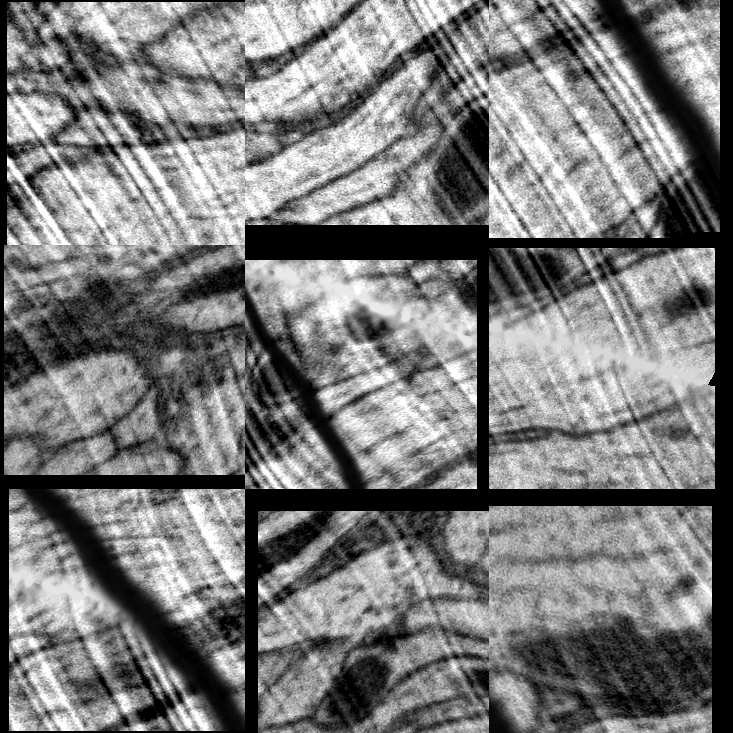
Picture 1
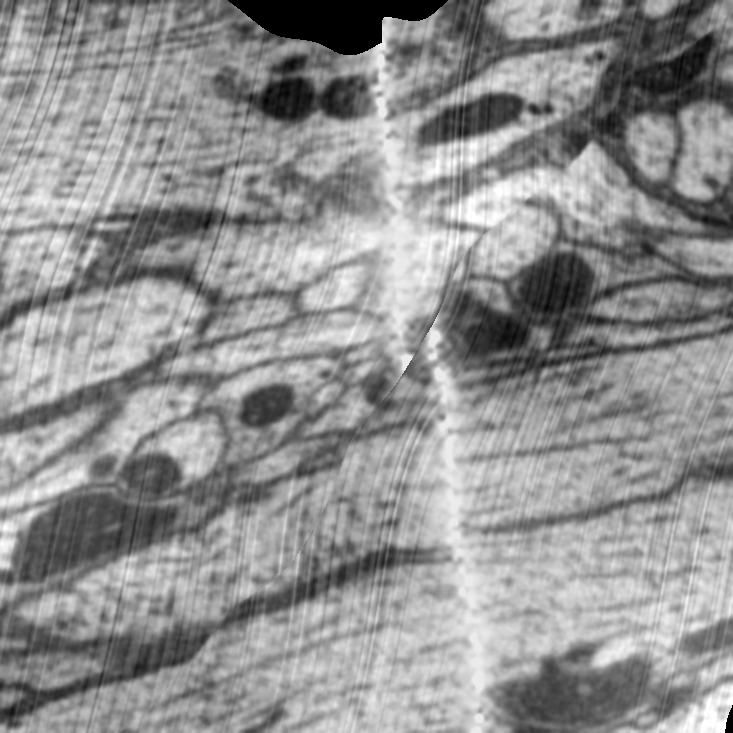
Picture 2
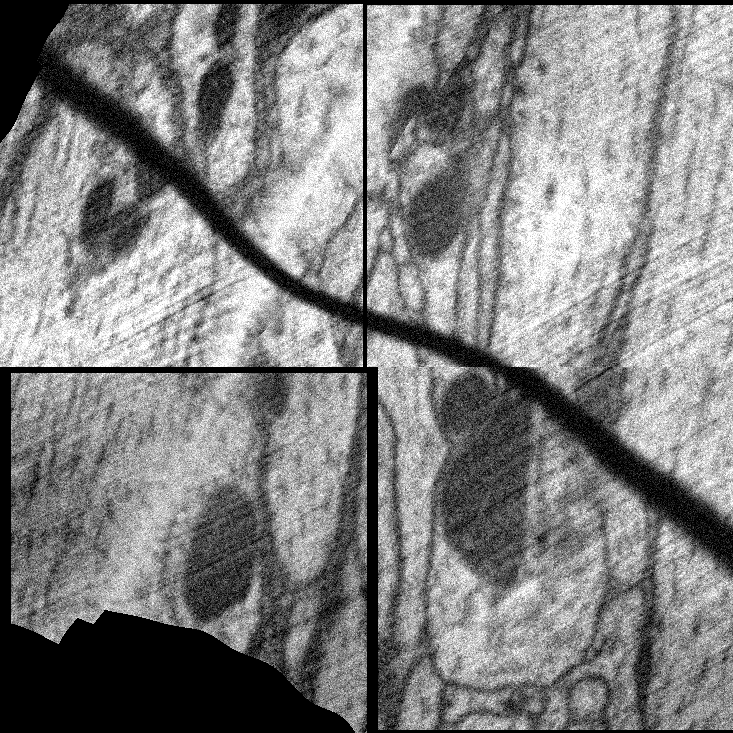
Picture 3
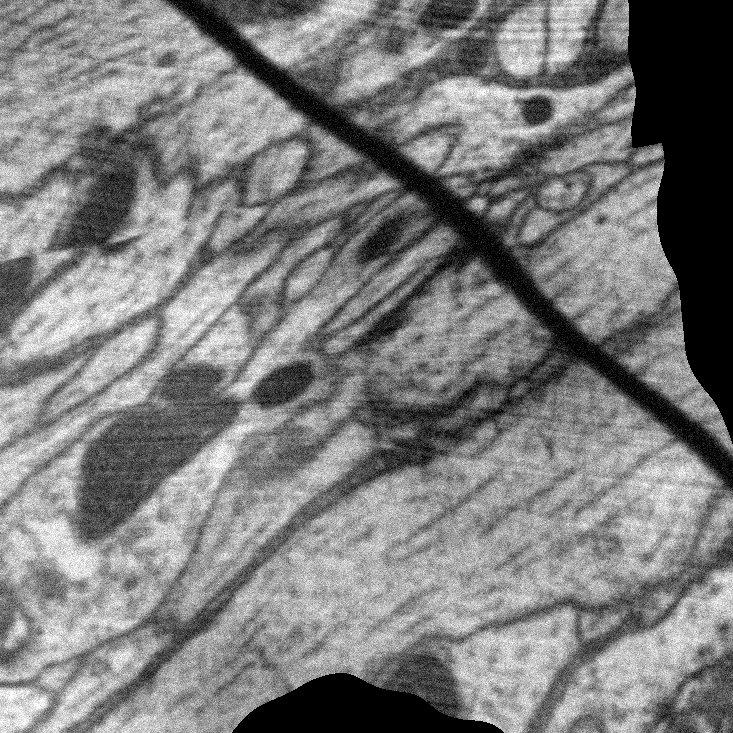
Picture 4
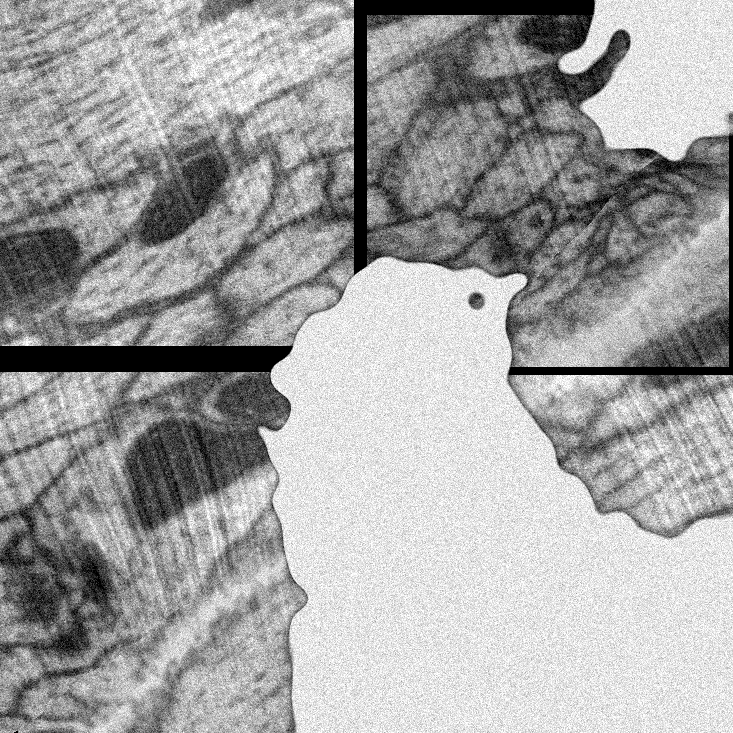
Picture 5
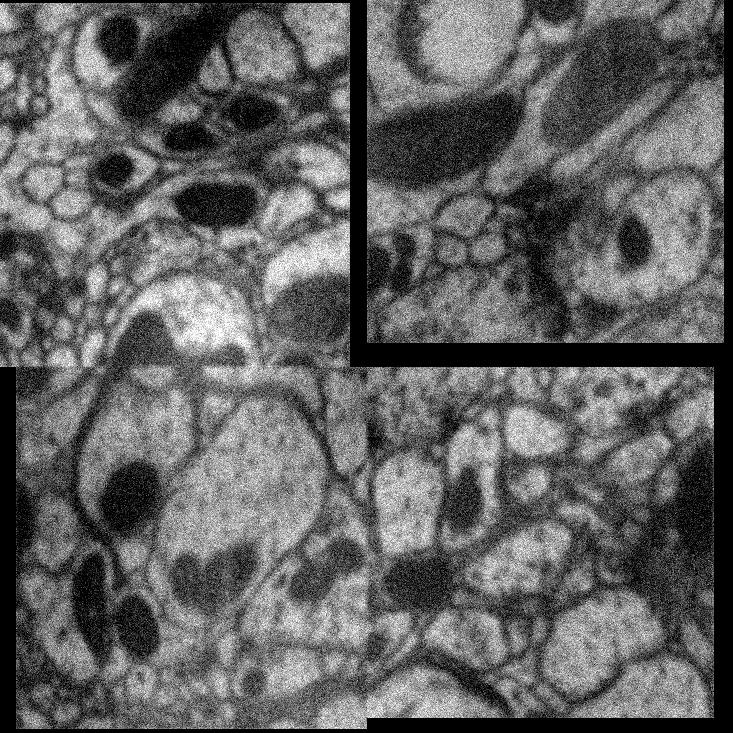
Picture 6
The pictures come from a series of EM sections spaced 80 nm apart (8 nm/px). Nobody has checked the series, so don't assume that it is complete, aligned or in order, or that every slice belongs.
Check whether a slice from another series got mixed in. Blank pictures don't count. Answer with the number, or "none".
6

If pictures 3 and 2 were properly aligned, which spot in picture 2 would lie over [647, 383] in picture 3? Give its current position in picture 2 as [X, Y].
[344, 602]

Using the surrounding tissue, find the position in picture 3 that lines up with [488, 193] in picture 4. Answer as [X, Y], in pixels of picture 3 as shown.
[442, 58]

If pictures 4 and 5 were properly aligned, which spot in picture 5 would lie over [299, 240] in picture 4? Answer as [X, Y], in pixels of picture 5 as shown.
[341, 250]

